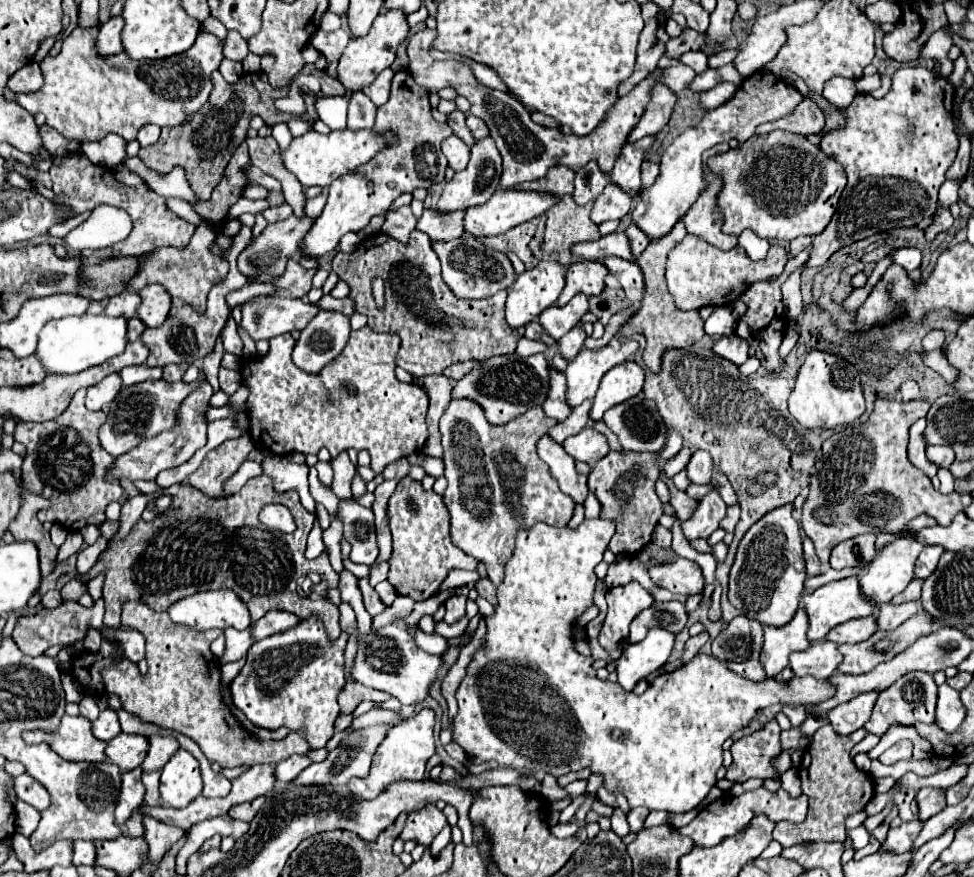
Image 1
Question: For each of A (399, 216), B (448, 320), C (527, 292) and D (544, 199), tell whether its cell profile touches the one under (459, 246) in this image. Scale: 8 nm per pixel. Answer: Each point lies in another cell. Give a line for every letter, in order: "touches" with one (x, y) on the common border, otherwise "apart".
A: apart
B: touches (449, 286)
C: touches (513, 283)
D: touches (473, 235)

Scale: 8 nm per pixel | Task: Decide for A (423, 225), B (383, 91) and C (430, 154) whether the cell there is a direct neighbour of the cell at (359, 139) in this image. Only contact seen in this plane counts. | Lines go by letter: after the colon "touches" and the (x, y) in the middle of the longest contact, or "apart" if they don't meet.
A: apart
B: apart
C: touches (360, 164)

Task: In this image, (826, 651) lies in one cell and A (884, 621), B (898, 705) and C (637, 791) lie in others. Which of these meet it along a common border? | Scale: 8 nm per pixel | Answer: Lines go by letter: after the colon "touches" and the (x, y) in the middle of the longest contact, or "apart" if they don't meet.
A: apart
B: apart
C: touches (810, 676)

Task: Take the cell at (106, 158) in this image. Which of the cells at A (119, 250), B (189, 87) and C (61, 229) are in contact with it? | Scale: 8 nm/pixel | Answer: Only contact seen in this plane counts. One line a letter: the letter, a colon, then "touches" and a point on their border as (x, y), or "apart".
A: touches (94, 163)
B: touches (105, 136)
C: apart

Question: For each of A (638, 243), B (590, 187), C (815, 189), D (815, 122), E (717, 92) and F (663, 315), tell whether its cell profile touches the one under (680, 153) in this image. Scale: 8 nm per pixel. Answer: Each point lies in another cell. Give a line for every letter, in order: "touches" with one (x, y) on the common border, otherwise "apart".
A: touches (642, 230)
B: apart
C: touches (749, 139)
D: touches (779, 118)
E: touches (725, 102)
F: touches (667, 232)

